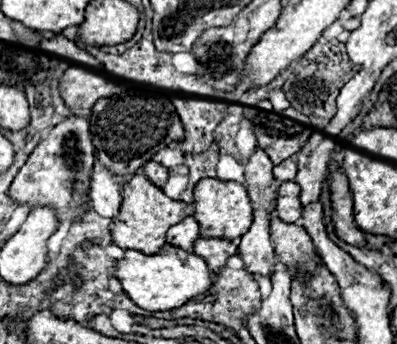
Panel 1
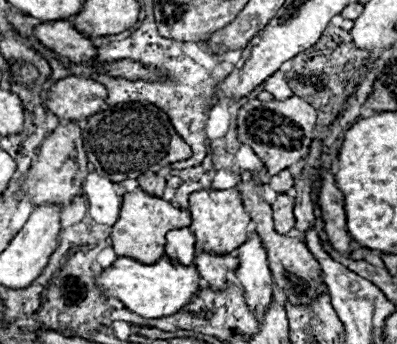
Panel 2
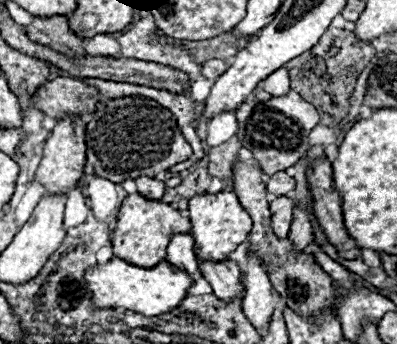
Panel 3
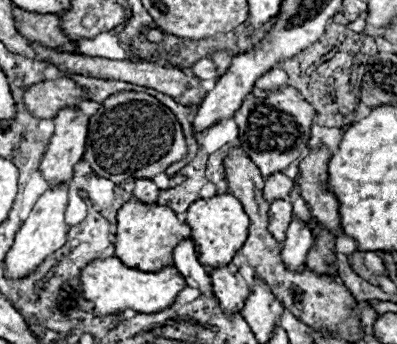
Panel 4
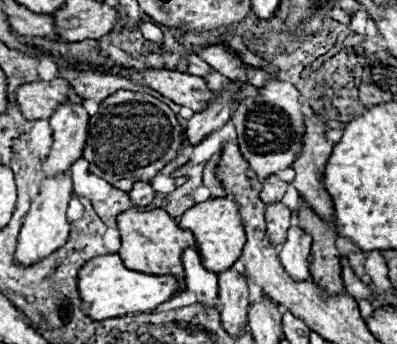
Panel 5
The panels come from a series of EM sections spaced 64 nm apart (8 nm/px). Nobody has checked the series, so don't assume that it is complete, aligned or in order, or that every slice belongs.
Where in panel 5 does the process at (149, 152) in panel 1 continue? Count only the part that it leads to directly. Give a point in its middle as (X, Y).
(129, 141)

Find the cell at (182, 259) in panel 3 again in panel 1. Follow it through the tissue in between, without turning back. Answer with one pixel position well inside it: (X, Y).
(183, 237)

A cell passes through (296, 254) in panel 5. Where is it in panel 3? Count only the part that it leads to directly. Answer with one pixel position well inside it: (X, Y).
(301, 234)

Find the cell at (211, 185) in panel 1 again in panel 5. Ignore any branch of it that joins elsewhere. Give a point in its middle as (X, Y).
(216, 224)

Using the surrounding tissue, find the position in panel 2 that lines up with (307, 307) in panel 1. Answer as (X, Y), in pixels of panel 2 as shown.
(303, 317)

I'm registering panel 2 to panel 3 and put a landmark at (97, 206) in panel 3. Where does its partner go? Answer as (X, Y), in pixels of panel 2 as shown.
(97, 206)

